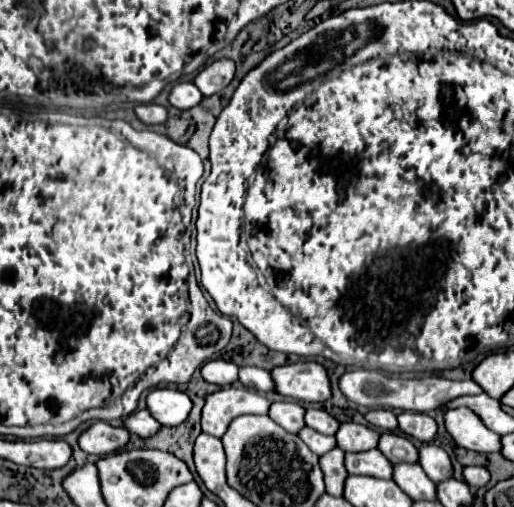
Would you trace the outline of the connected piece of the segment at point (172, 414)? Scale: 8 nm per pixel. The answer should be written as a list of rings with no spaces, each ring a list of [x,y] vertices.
[[[156,388],[146,396],[146,408],[162,426],[176,426],[188,418],[192,400],[176,388]]]

